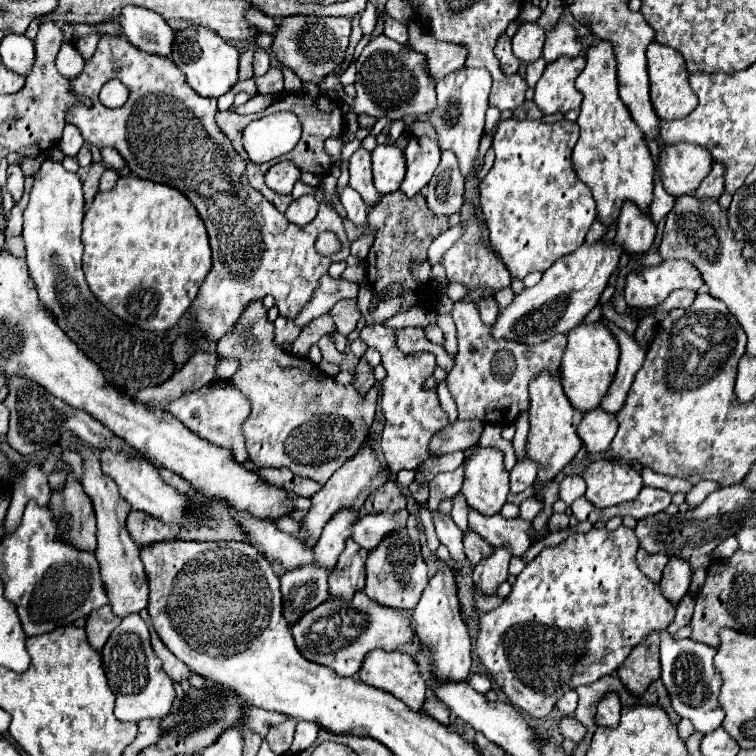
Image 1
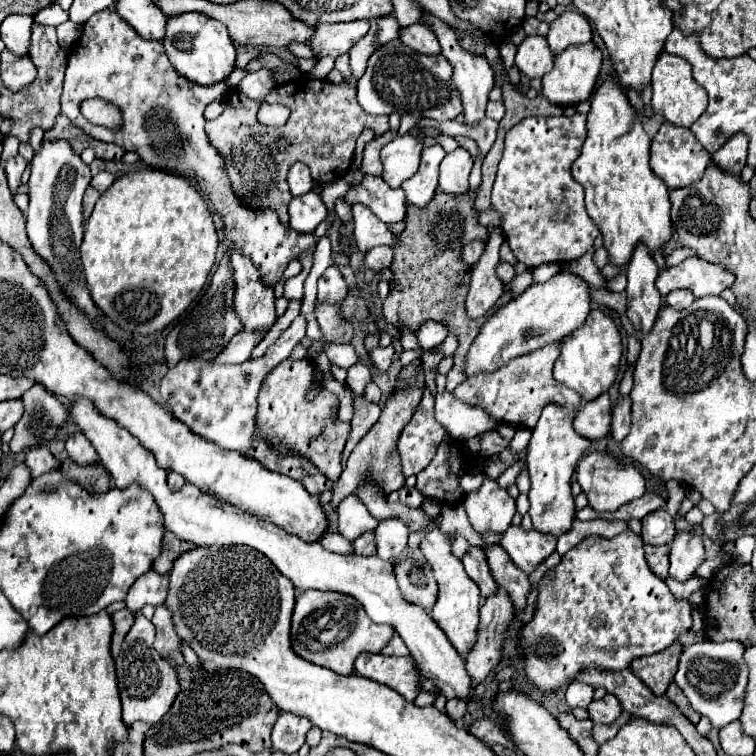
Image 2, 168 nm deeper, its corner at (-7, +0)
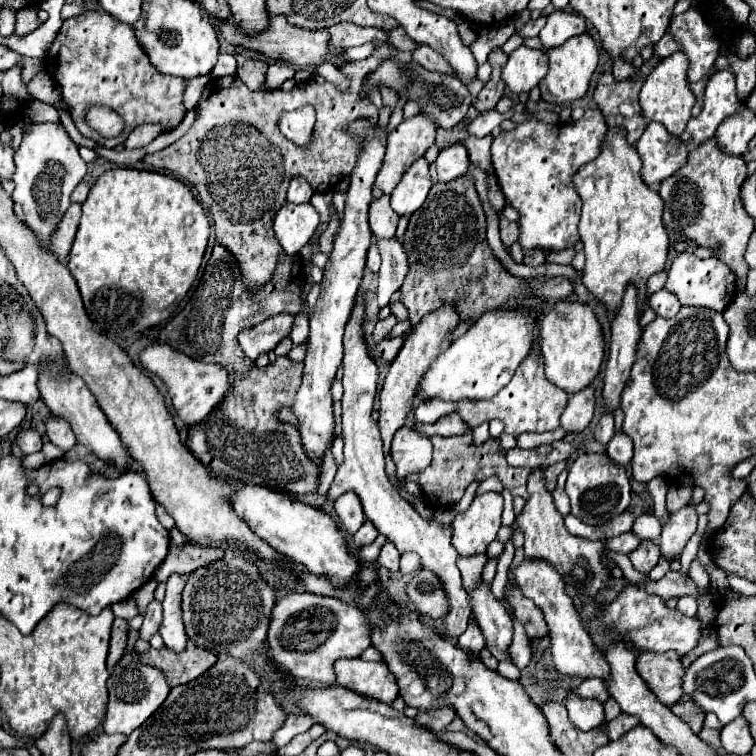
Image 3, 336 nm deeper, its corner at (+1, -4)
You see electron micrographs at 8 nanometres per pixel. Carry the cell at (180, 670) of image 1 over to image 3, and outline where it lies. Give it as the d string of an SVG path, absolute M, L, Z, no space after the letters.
M152 600L152 602L146 606L146 612L144 612L144 624L142 624L142 628L140 628L140 638L150 640L150 636L152 636L154 632L158 632L160 622L162 622L162 604L160 604L158 600Z

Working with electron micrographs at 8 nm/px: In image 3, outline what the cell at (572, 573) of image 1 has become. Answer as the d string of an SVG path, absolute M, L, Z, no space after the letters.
M628 586L624 592L618 594L618 598L612 604L606 604L602 614L598 614L596 620L586 622L584 628L586 632L592 636L594 644L602 650L606 646L610 646L610 638L614 634L608 632L610 626L616 626L618 636L622 636L628 644L634 644L636 648L640 648L642 652L668 652L674 650L680 656L688 654L690 650L694 650L702 638L702 628L698 618L688 618L684 614L680 614L678 610L672 610L668 606L664 606L664 600L658 596L650 596L644 590L636 588L636 586Z

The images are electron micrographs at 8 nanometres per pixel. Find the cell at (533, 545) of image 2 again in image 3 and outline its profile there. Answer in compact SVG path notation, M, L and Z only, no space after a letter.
M524 560L518 568L514 568L514 576L516 576L516 582L518 582L522 594L526 598L534 600L534 604L538 604L538 608L542 608L542 612L546 616L556 668L566 676L606 680L606 676L610 672L608 664L602 660L592 638L584 630L584 626L580 622L580 614L576 612L572 598L566 594L566 584L564 584L562 576L558 576L558 572L554 572L554 568L550 568L550 564L546 564L542 560Z

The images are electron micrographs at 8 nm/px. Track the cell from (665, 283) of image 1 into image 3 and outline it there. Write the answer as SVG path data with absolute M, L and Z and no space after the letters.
M682 252L672 262L664 288L670 290L672 294L676 294L682 306L702 306L702 308L712 308L712 310L722 312L730 304L730 300L734 298L736 276L718 258L700 260L694 254L690 254L690 252Z

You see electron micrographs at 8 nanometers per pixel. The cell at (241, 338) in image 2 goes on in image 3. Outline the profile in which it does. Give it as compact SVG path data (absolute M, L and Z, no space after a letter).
M276 314L264 320L262 324L240 332L238 336L240 348L250 360L256 360L260 354L274 350L284 338L288 338L292 332L292 326L294 326L292 314Z

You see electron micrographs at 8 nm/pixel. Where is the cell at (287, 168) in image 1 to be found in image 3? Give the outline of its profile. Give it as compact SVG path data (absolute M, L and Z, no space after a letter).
M296 176L296 178L290 182L290 188L288 188L288 200L290 200L292 204L310 202L312 194L314 194L314 190L312 190L312 186L310 186L304 178Z

